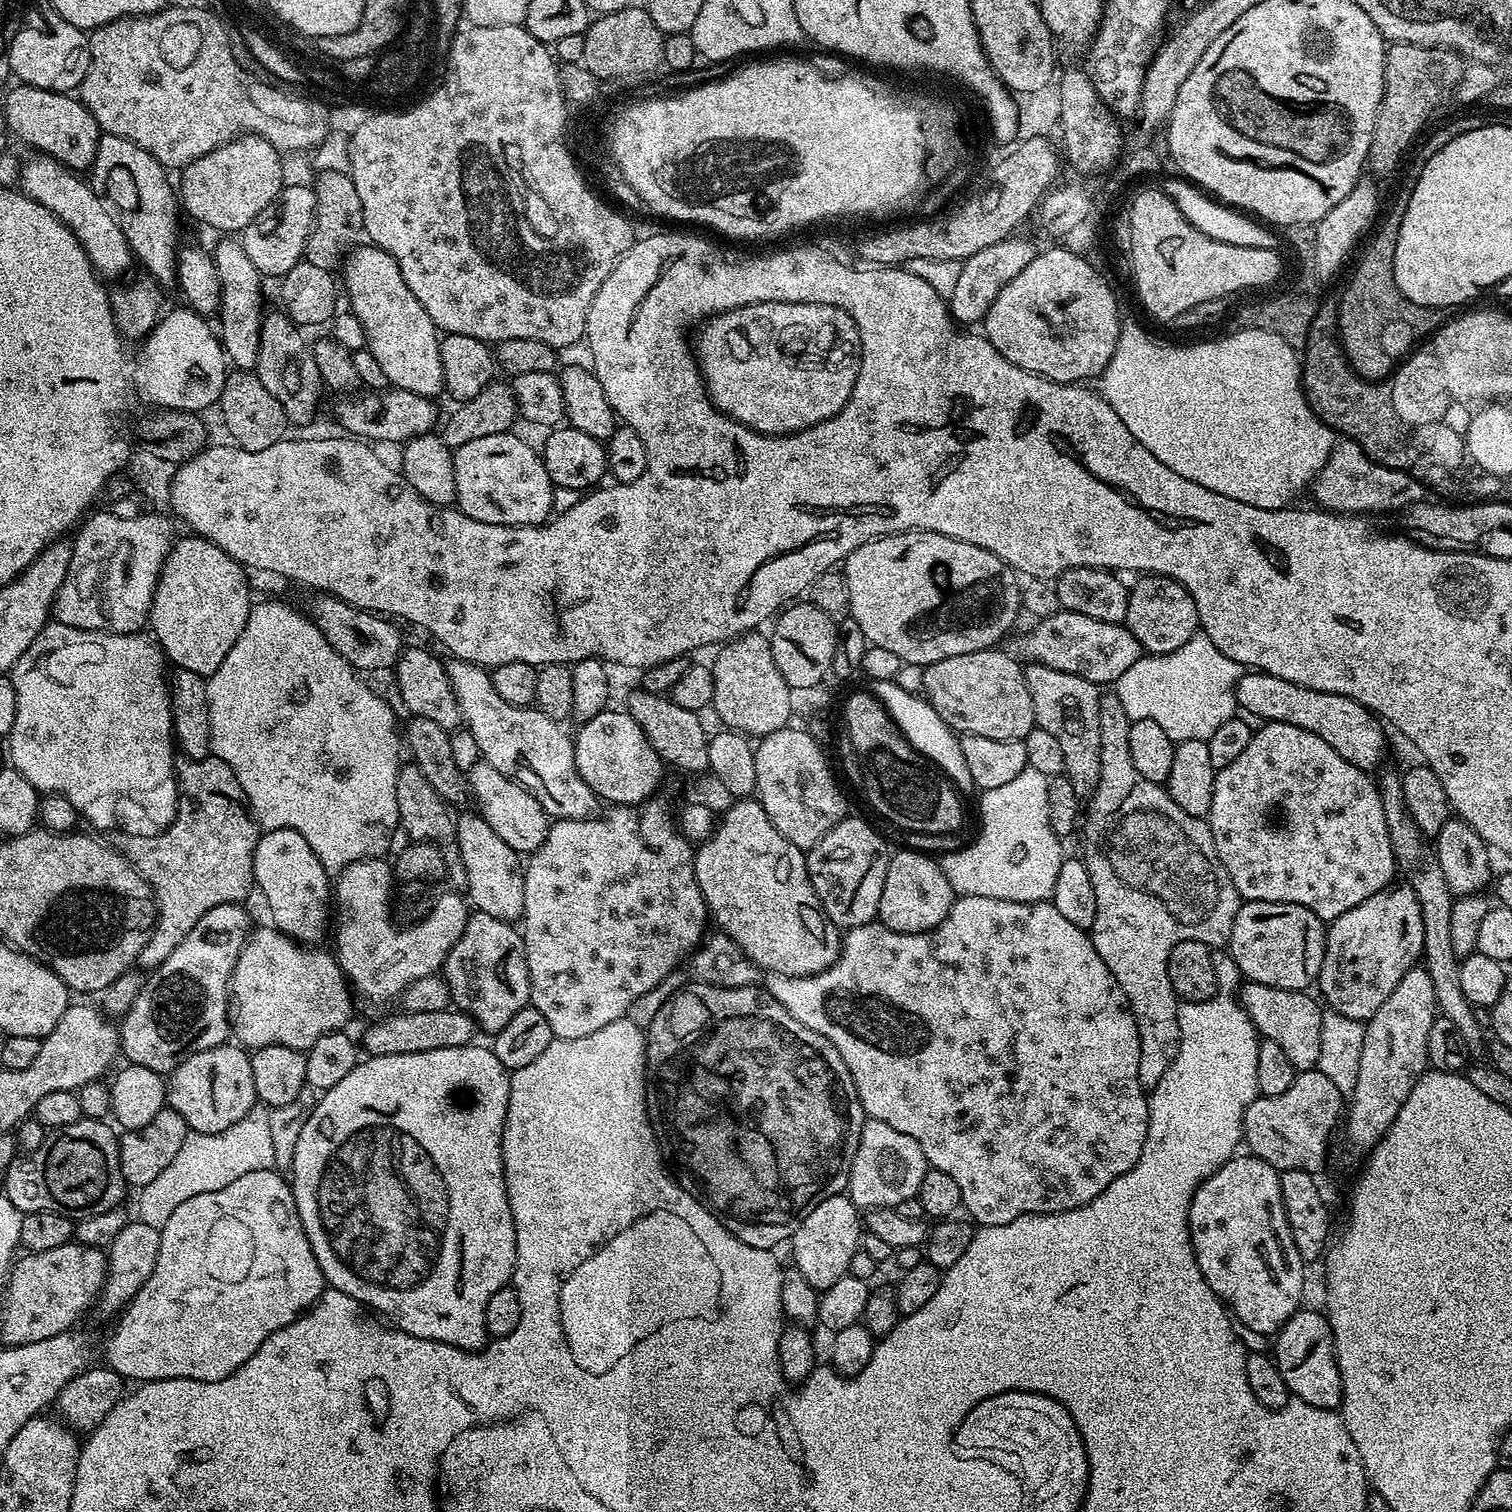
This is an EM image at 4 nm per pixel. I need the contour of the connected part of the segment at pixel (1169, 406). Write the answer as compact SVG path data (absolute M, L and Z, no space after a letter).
M1121 323L1118 334L1118 346L1110 358L1110 362L1098 377L1098 391L1104 401L1114 406L1114 414L1122 418L1126 430L1134 434L1162 466L1170 466L1174 474L1182 474L1182 478L1190 478L1190 482L1198 482L1198 486L1206 486L1206 490L1214 490L1214 494L1226 494L1226 498L1238 498L1238 502L1246 502L1250 506L1259 508L1286 508L1300 491L1307 489L1312 480L1326 466L1332 448L1338 439L1337 433L1319 420L1310 410L1308 399L1304 397L1304 381L1302 379L1302 360L1297 349L1291 348L1278 334L1270 334L1259 326L1248 326L1245 332L1236 332L1233 336L1224 336L1221 340L1212 340L1209 344L1188 344L1183 348L1180 344L1163 344L1155 340L1140 324Z

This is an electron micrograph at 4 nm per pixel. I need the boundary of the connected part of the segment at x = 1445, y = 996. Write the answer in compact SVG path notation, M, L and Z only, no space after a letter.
M1388 772L1384 777L1379 777L1378 787L1382 798L1382 814L1386 814L1396 863L1399 871L1408 875L1405 876L1406 883L1414 890L1422 910L1422 926L1424 927L1422 967L1430 974L1430 982L1434 982L1434 998L1439 1015L1450 1018L1456 1033L1463 1038L1465 1046L1468 1047L1468 1055L1473 1061L1487 1061L1488 1044L1486 1039L1484 1040L1486 1030L1480 1025L1479 1015L1474 1011L1466 994L1462 994L1462 985L1458 983L1461 959L1456 955L1450 942L1450 910L1454 897L1450 886L1446 886L1442 866L1436 857L1436 849L1430 843L1429 837L1424 835L1418 822L1414 822L1406 806L1400 776L1397 773Z

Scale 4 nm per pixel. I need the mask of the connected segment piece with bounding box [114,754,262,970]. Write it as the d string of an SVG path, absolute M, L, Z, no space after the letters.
M211 754L201 760L185 759L183 763L184 765L179 765L178 768L179 804L176 808L176 817L174 817L172 824L169 825L164 832L156 833L153 836L130 836L127 834L120 834L117 835L117 840L114 840L116 851L121 852L124 857L136 867L138 874L142 874L144 881L152 887L152 895L156 902L156 926L152 929L146 946L142 946L142 954L138 961L139 967L144 970L154 970L162 962L166 962L166 958L170 958L170 954L174 954L178 942L182 942L182 938L186 938L186 934L190 934L190 930L194 930L194 926L198 923L198 918L202 918L202 914L214 910L214 906L240 904L247 898L248 891L253 891L254 888L252 867L254 866L255 847L258 846L262 832L256 821L252 819L249 809L245 807L248 803L248 799L242 790L242 786L238 782L238 778L234 774L234 770L230 770L230 766L226 766L226 762L222 762L219 758Z

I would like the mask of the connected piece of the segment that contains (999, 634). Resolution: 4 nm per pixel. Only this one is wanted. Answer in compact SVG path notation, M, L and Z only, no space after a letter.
M909 530L906 532L894 532L890 536L879 536L877 540L871 540L866 542L862 546L858 546L858 550L854 550L846 557L842 562L842 571L844 577L846 578L846 586L848 587L848 593L850 594L850 606L852 607L850 613L850 619L854 622L858 622L858 626L862 626L862 634L868 640L869 645L871 646L882 646L886 650L891 650L892 653L898 654L898 658L901 662L905 664L920 664L927 666L933 664L934 662L942 662L942 658L954 658L958 654L974 654L978 650L986 650L987 648L996 648L999 645L999 640L1007 634L1008 631L1012 628L1012 623L1016 620L1016 615L1021 615L1022 612L1022 588L1018 583L1016 585L1016 580L1018 581L1018 576L1013 569L1009 568L1007 564L1002 562L1002 558L998 558L990 550L982 550L982 546L974 546L970 542L962 542L958 538L950 538L946 534L938 534L937 532L917 532L915 530Z

